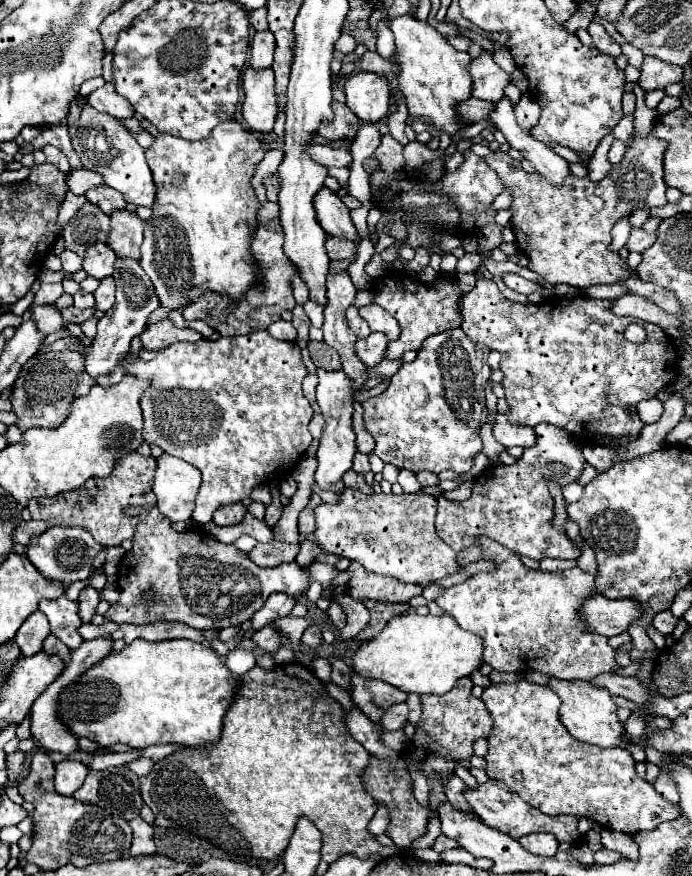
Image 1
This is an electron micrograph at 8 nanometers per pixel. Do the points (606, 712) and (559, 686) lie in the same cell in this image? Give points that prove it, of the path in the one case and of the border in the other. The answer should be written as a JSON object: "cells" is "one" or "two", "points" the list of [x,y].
{"cells":"one","points":[[599,714]]}

